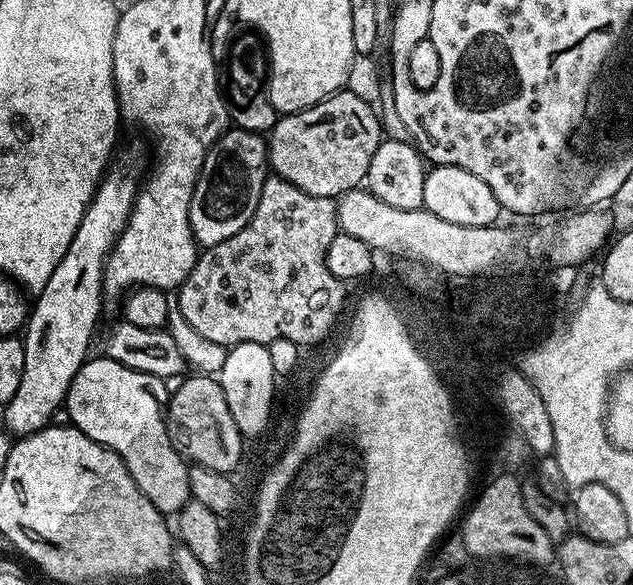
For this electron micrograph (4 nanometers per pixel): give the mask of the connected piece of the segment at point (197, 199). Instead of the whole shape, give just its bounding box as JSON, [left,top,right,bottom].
[189,127,270,249]

